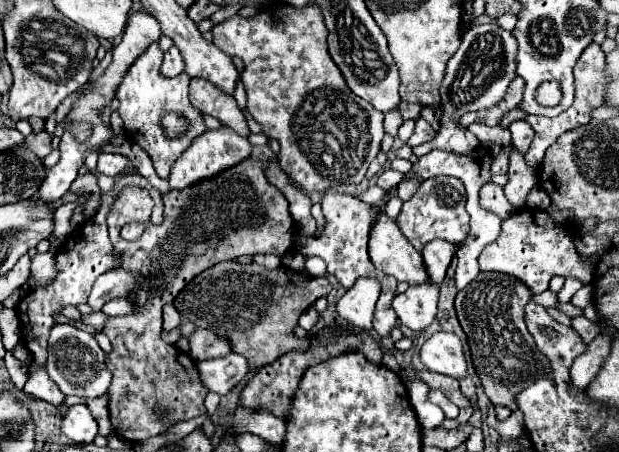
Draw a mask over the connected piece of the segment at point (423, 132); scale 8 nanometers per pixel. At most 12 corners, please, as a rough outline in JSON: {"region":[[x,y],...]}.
{"region":[[417,119],[415,131],[407,141],[417,147],[425,141],[431,141],[437,133],[425,121]]}

